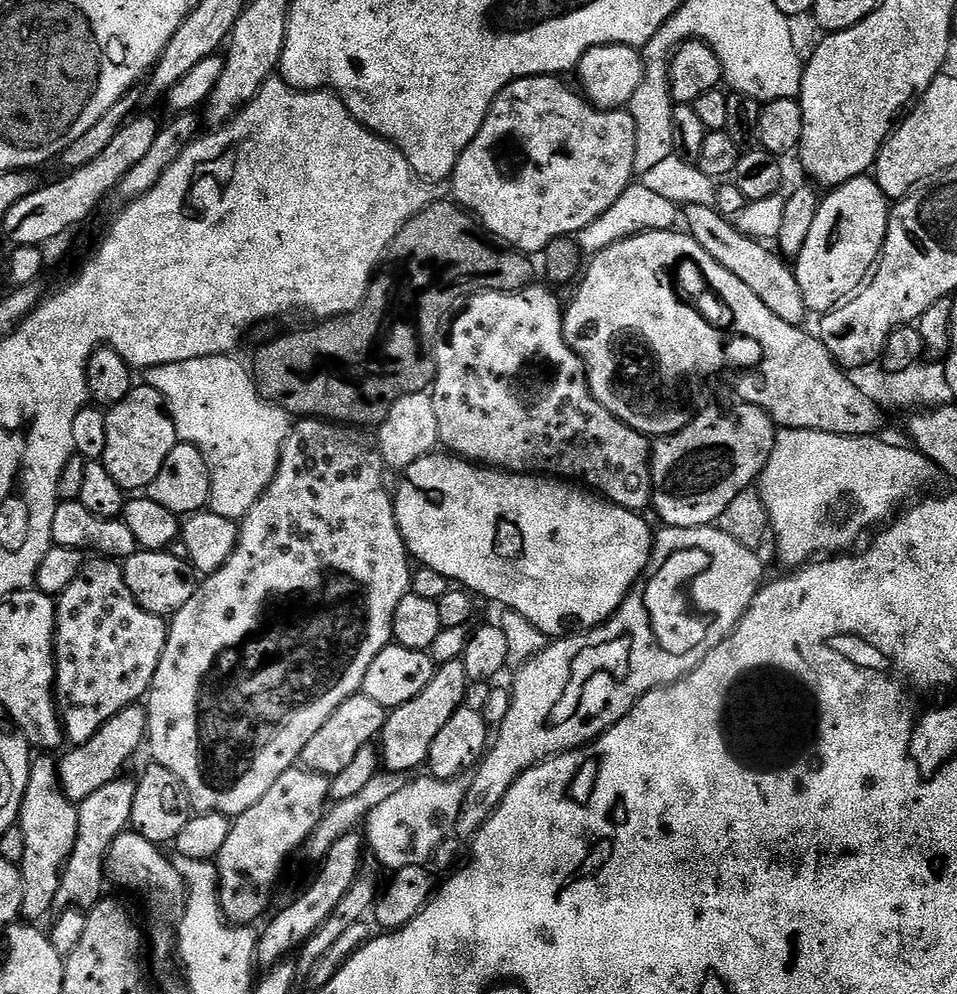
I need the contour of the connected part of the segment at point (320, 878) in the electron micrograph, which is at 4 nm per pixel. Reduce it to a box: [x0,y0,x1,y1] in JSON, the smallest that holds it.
[256,831,365,970]

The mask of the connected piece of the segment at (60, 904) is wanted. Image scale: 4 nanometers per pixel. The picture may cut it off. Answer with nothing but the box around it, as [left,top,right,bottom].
[53,778,136,913]

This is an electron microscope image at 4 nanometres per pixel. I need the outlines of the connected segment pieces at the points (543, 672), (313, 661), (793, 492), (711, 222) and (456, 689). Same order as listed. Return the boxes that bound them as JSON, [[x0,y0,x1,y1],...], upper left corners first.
[[454,526,765,833],[146,418,413,818],[758,428,934,566],[682,205,810,326],[378,659,469,774]]

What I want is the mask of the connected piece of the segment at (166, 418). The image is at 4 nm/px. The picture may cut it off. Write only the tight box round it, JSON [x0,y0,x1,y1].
[102,386,177,494]

